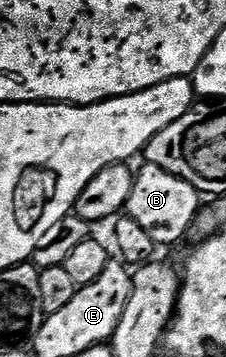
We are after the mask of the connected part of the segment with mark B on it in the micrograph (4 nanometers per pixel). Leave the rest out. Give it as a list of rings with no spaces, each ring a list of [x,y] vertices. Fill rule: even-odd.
[[[144,163],[141,171],[135,172],[134,189],[130,189],[130,201],[126,214],[150,237],[154,237],[157,245],[176,243],[187,231],[193,230],[196,216],[202,210],[202,196],[190,181],[182,181],[182,177],[174,177],[174,173],[166,173],[166,169],[158,169],[158,165]]]

